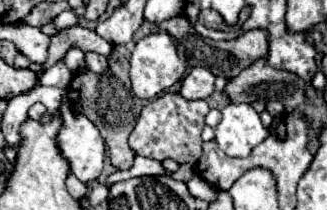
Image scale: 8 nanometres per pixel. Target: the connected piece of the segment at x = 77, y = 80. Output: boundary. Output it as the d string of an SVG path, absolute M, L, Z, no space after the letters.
M144 21L140 30L138 30L127 45L115 45L109 57L109 71L103 75L97 75L93 71L75 75L71 81L71 89L67 89L69 95L69 103L71 109L75 113L85 115L89 121L95 123L95 127L99 129L101 137L107 143L107 151L109 151L109 159L111 165L115 169L129 169L133 165L133 157L135 153L131 151L131 147L127 145L127 137L135 127L135 103L133 103L133 91L131 91L131 83L129 83L129 65L131 53L134 45L142 37L159 32L159 27L149 21Z

